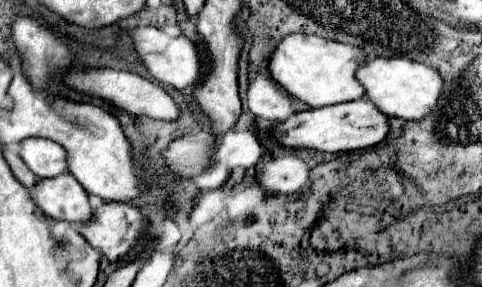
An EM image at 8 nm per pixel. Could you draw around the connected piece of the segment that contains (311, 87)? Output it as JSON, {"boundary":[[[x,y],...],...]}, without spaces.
{"boundary":[[[288,34],[274,48],[268,60],[268,72],[290,96],[310,108],[322,108],[364,96],[364,88],[354,78],[354,72],[364,58],[366,54],[350,44],[340,44],[310,34]]]}

